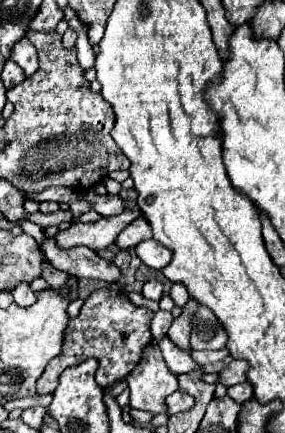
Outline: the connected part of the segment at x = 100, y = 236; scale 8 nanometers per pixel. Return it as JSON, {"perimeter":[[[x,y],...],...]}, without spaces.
{"perimeter":[[[122,188],[119,196],[126,202],[126,209],[120,215],[100,219],[96,223],[72,223],[68,229],[56,233],[56,241],[62,249],[86,245],[94,251],[102,251],[114,243],[118,233],[140,217],[137,207],[138,193],[135,189]]]}

